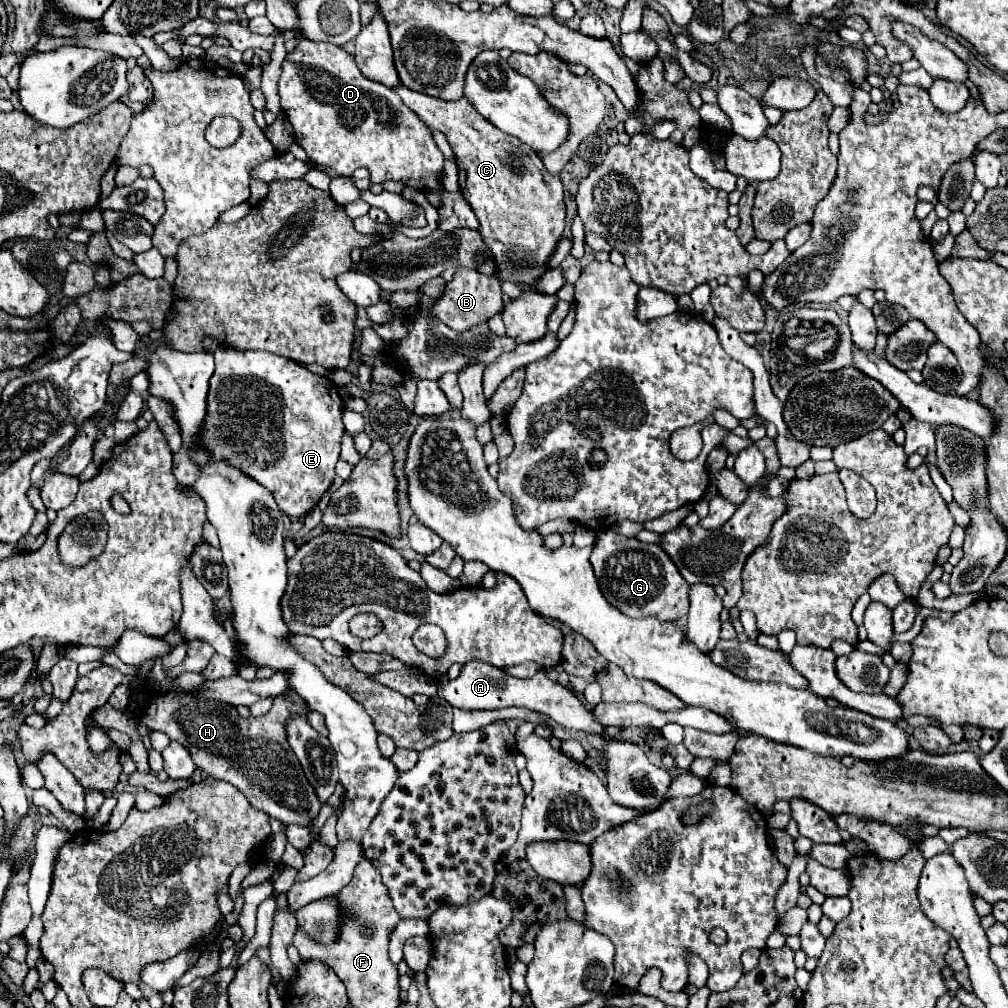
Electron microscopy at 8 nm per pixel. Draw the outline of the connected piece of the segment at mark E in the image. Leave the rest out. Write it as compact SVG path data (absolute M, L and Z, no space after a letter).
M220 346L214 352L216 372L210 378L210 418L206 418L206 434L202 434L202 442L214 450L214 458L224 458L226 462L234 462L240 470L246 470L256 482L266 486L280 510L288 516L300 518L308 514L322 494L332 484L334 466L340 458L340 440L344 436L342 410L344 402L338 394L338 386L330 382L326 376L312 374L302 364L260 350L234 350Z

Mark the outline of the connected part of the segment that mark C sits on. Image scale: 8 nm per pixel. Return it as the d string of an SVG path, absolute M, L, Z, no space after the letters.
M406 86L396 92L428 128L440 130L452 146L460 172L460 190L478 216L480 234L498 262L496 278L534 284L544 274L546 262L564 230L566 212L560 178L544 172L544 164L534 150L526 150L516 138L502 134L478 114L468 98L446 102L406 90Z

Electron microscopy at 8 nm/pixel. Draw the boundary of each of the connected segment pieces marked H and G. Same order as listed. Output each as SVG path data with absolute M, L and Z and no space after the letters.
M202 674L178 676L172 682L170 692L158 694L146 702L142 722L150 730L160 730L168 734L170 740L180 742L190 752L198 770L232 784L254 808L266 812L270 818L280 820L284 826L310 826L322 804L318 802L314 788L308 784L302 766L286 740L288 718L308 716L310 706L306 706L296 690L288 690L286 694L274 698L268 714L258 718L234 718L234 706L198 698L196 692L202 690L204 682L206 678Z
M612 530L598 532L598 542L590 556L594 574L604 598L630 618L654 616L664 622L676 622L688 614L690 584L682 578L676 564L658 544L644 544L636 538L624 538Z

